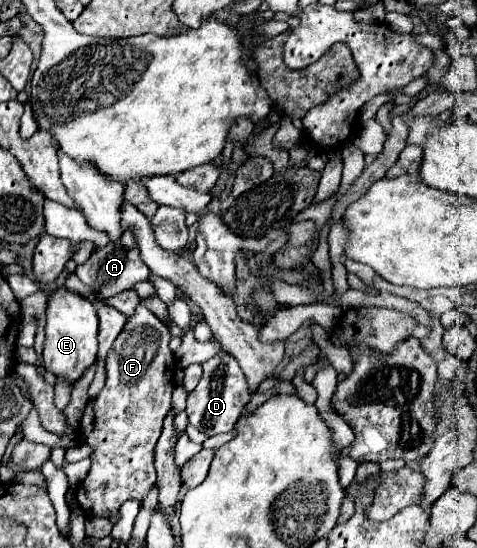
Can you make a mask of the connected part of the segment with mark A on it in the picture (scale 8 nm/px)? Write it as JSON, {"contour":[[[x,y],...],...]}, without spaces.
{"contour":[[[124,231],[120,241],[108,243],[106,247],[96,251],[86,263],[78,265],[76,275],[80,277],[82,283],[92,287],[92,291],[100,299],[108,299],[108,297],[116,295],[118,291],[132,289],[132,285],[138,283],[138,281],[146,281],[150,277],[150,271],[148,271],[146,263],[142,263],[142,259],[140,259],[140,251],[138,251],[138,243],[134,239],[134,233],[132,231]]]}

